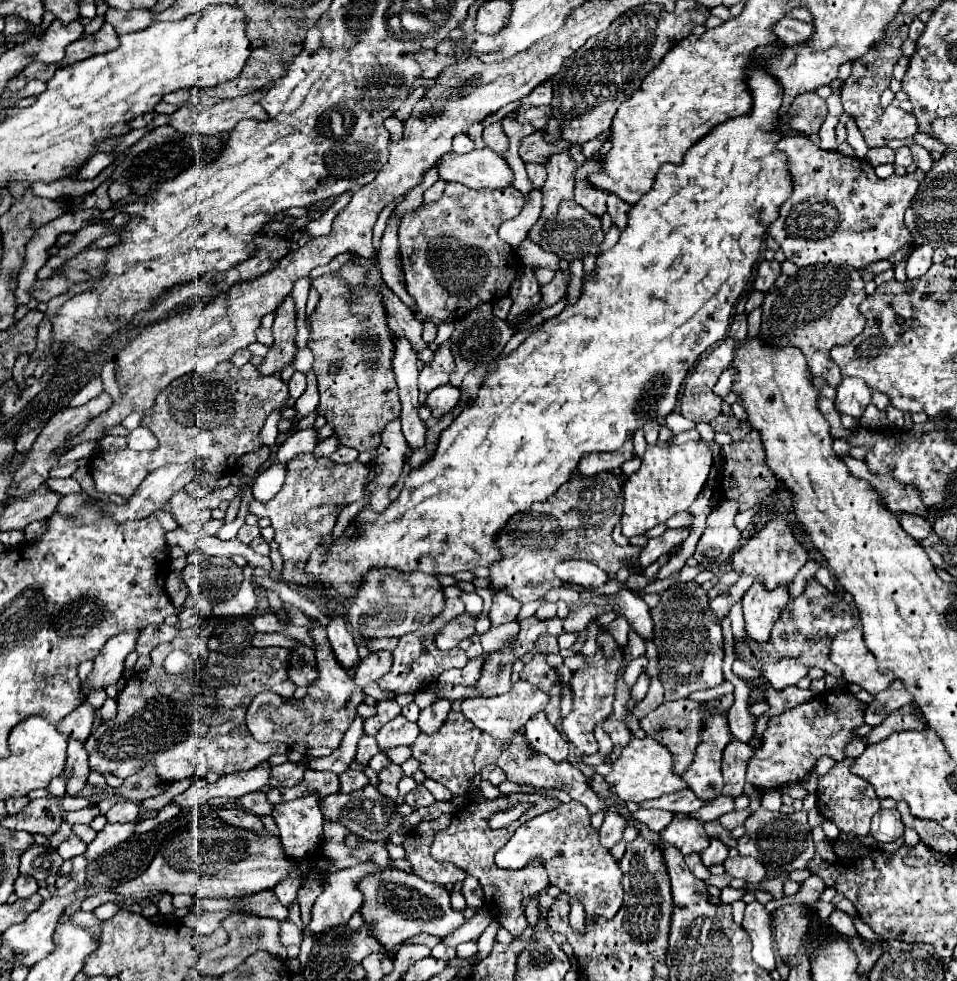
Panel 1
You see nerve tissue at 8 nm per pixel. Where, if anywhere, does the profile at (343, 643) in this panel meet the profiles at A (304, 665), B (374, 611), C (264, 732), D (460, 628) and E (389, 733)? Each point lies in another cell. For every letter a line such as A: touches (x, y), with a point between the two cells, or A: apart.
A: apart
B: touches (350, 628)
C: touches (334, 655)
D: apart
E: apart

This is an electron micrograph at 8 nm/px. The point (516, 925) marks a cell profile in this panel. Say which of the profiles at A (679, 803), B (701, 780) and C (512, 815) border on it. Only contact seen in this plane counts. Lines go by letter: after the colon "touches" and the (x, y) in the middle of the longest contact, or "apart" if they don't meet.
A: apart
B: apart
C: touches (505, 810)

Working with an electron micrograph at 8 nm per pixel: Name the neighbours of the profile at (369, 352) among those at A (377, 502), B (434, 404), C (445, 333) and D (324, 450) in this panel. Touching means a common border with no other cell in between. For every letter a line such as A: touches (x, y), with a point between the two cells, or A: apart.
A: touches (382, 429)
B: apart
C: apart
D: touches (336, 440)

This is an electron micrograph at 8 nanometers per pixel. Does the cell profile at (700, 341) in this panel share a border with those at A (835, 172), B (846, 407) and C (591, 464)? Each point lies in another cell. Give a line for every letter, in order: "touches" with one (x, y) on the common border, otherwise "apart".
A: touches (786, 167)
B: apart
C: touches (601, 452)

